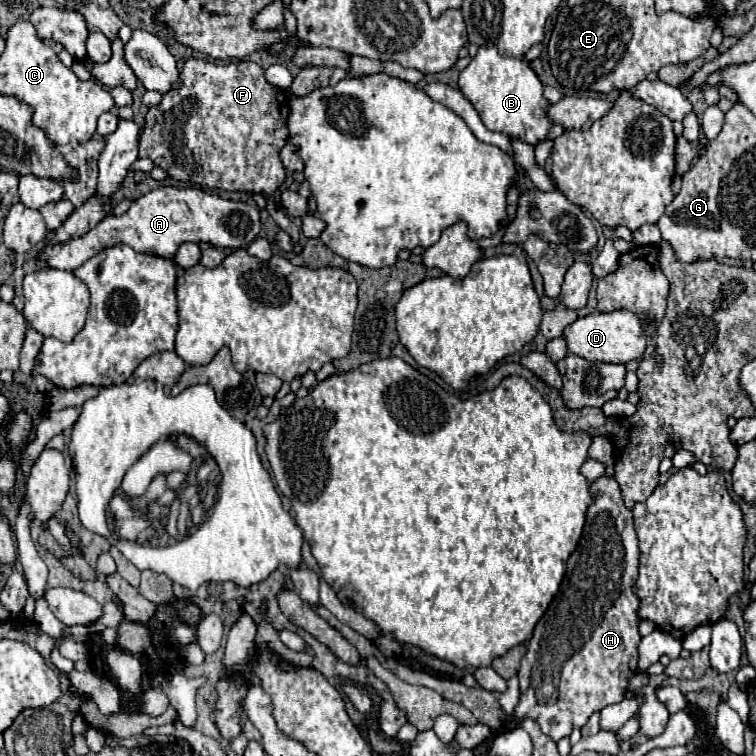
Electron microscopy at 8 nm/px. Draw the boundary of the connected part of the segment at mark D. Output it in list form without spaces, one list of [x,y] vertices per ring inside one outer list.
[[[627,310],[593,312],[565,328],[565,342],[569,346],[569,352],[573,352],[585,360],[627,364],[627,362],[643,356],[643,352],[647,348],[647,334],[643,332],[641,320],[633,312],[627,312]]]

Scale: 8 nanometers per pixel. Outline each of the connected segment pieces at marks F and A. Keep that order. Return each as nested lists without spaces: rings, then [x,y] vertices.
[[[189,58],[179,74],[179,88],[163,94],[161,104],[149,108],[141,134],[139,158],[151,158],[171,178],[199,184],[203,188],[239,190],[251,194],[273,194],[285,180],[285,168],[279,158],[287,132],[289,100],[285,92],[265,80],[265,70],[255,62],[213,64],[209,60]]]
[[[157,188],[131,204],[123,216],[107,216],[85,236],[71,240],[63,246],[47,246],[39,252],[39,258],[47,260],[51,268],[75,270],[99,250],[113,244],[129,244],[137,252],[155,254],[163,258],[175,258],[175,252],[185,242],[207,242],[217,248],[247,248],[261,230],[259,210],[247,202],[233,202],[215,194],[207,194],[197,188]]]

